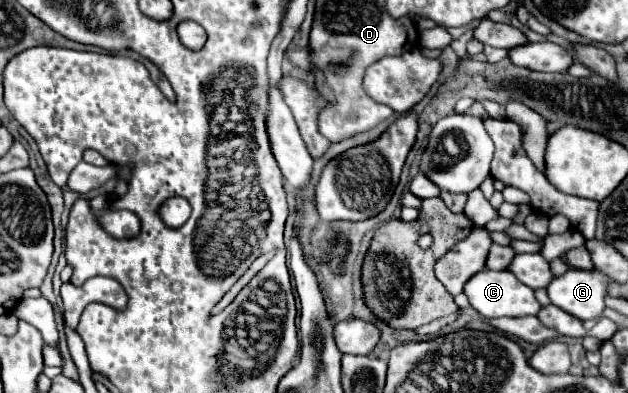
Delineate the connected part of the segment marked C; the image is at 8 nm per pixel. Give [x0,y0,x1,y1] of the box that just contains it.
[463,271,541,317]

